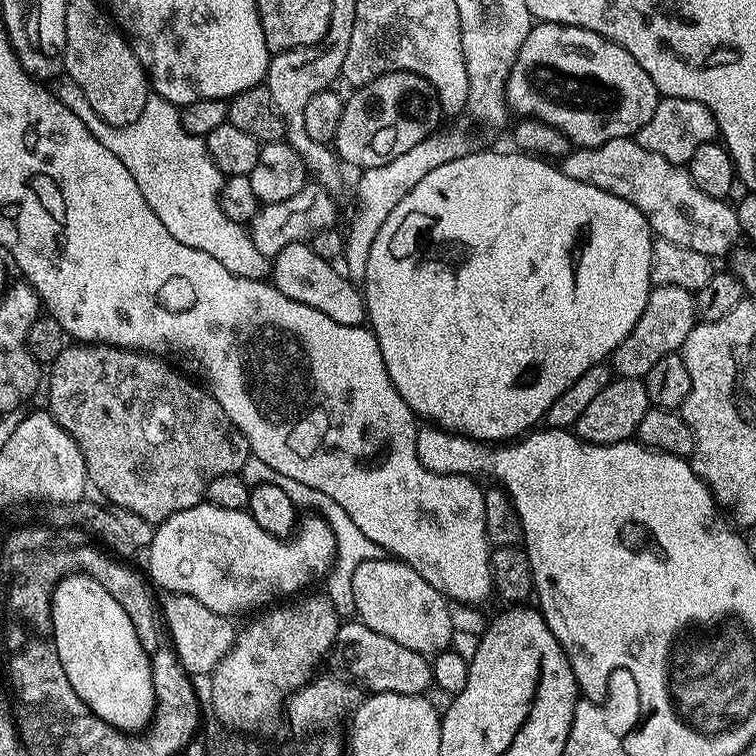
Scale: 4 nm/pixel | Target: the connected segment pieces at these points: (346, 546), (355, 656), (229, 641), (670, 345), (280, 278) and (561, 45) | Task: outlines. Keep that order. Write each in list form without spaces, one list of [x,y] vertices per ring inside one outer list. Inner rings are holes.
[[[249,455],[248,461],[245,462],[244,468],[238,475],[249,486],[262,486],[263,484],[278,486],[290,497],[290,502],[294,502],[294,506],[298,510],[311,510],[328,523],[330,530],[334,530],[336,559],[332,561],[332,570],[326,577],[326,583],[328,583],[326,595],[337,609],[351,609],[354,570],[358,570],[358,566],[362,566],[362,562],[367,560],[385,559],[386,553],[382,550],[382,546],[370,542],[370,538],[366,538],[366,534],[362,534],[362,530],[358,530],[358,526],[354,526],[350,514],[346,514],[346,510],[342,510],[342,506],[338,506],[338,502],[334,502],[334,498],[326,498],[326,494],[322,494],[322,490],[314,490],[314,486],[305,486],[302,482],[297,482],[295,478],[286,478],[286,474],[278,474],[271,466],[266,466],[266,462],[262,462],[262,458]]]
[[[359,619],[341,623],[336,642],[334,656],[349,672],[351,679],[369,693],[393,692],[394,694],[410,694],[423,696],[433,686],[432,661],[423,652],[415,652],[406,646],[394,642],[394,638],[386,638],[386,634],[378,634],[378,630],[370,630],[370,626],[360,623]]]
[[[174,592],[165,595],[163,598],[165,600],[164,604],[162,600],[162,624],[167,635],[172,638],[172,646],[181,660],[182,666],[192,678],[207,677],[222,662],[222,658],[226,658],[226,654],[234,646],[238,631],[237,625],[232,625],[233,621],[229,617],[220,616],[214,610],[210,610],[210,606],[202,606],[202,602],[198,602],[198,598],[193,596]]]
[[[655,285],[648,293],[648,305],[642,318],[634,322],[634,330],[612,351],[610,367],[617,377],[625,380],[643,380],[658,358],[679,353],[686,342],[686,334],[698,323],[696,297],[682,286]]]
[[[301,242],[286,246],[286,250],[274,257],[270,264],[270,280],[279,292],[286,294],[286,298],[314,306],[314,310],[322,310],[322,314],[334,318],[334,322],[342,322],[342,326],[363,325],[366,309],[361,289],[336,267],[333,261],[318,258],[307,243]]]
[[[540,22],[530,30],[530,34],[526,34],[526,42],[522,42],[518,50],[504,87],[504,98],[509,109],[517,112],[517,117],[529,116],[550,122],[550,126],[562,130],[573,145],[593,148],[614,138],[635,137],[636,131],[650,122],[658,93],[654,82],[650,82],[650,74],[646,74],[646,70],[642,70],[642,66],[630,58],[628,51],[613,40],[578,26]]]

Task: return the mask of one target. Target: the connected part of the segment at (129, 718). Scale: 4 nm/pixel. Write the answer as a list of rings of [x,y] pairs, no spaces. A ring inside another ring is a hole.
[[[83,574],[66,576],[55,588],[52,589],[51,594],[51,616],[53,620],[53,630],[50,637],[51,643],[56,645],[56,653],[61,662],[61,672],[66,674],[66,678],[70,682],[70,686],[78,694],[81,701],[86,704],[88,709],[92,711],[95,716],[102,718],[110,726],[119,729],[123,733],[140,734],[145,731],[148,724],[152,720],[152,711],[155,708],[154,690],[151,686],[151,662],[150,654],[146,651],[140,641],[138,640],[138,633],[135,629],[134,623],[131,622],[130,617],[126,611],[90,576]]]

